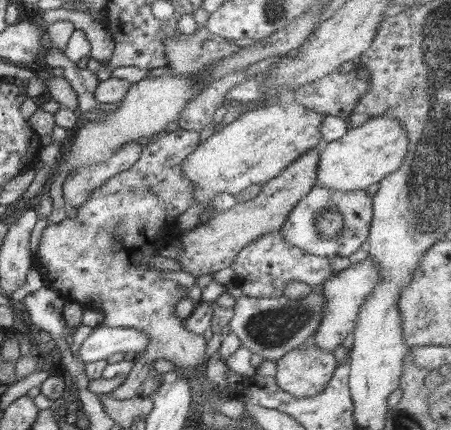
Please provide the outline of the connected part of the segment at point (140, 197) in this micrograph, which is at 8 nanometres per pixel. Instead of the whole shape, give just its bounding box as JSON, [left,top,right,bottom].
[35,129,227,405]

